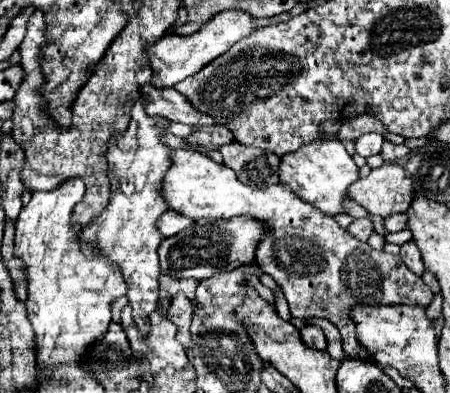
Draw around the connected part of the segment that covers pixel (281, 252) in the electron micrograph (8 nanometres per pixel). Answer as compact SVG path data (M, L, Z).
M176 149L170 153L170 167L162 179L162 197L168 209L192 217L194 221L202 217L216 219L216 215L230 219L244 213L264 221L272 231L260 241L256 263L284 289L292 317L324 317L338 327L348 357L372 359L372 355L356 343L354 323L348 317L356 303L354 297L368 297L380 305L420 307L428 307L434 297L428 285L412 275L398 255L376 251L368 247L368 243L352 239L330 215L298 199L286 185L278 183L266 189L252 189L240 183L232 169L212 161L204 153L192 149Z

